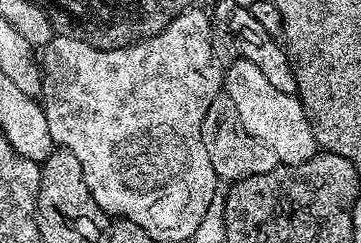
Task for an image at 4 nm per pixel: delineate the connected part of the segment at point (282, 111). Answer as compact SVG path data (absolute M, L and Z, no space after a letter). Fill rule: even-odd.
M240 56L232 66L226 67L223 90L229 96L229 100L233 100L237 116L241 116L241 124L245 124L245 132L261 140L265 148L271 149L280 164L301 164L317 153L313 128L309 128L305 108L299 103L298 97L273 88L268 78L254 64L249 64L249 60Z

